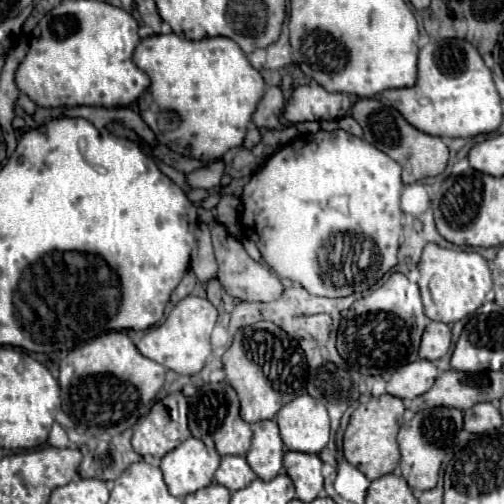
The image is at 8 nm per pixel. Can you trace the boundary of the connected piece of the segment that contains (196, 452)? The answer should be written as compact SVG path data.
M189 437L179 447L175 447L173 451L169 451L161 459L161 465L159 467L163 471L163 479L165 479L167 487L169 487L169 493L173 497L179 497L181 499L181 497L185 497L189 493L195 493L195 491L211 485L213 483L213 475L215 475L219 463L221 463L221 457L215 451L207 449L201 439Z

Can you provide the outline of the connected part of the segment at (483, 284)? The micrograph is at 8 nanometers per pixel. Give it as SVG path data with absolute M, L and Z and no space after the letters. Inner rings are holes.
M435 243L425 245L421 261L417 267L403 273L412 283L421 287L421 297L425 305L425 315L431 321L455 323L465 315L473 313L477 307L485 303L485 295L491 291L491 269L487 261L475 251L457 251L445 249Z

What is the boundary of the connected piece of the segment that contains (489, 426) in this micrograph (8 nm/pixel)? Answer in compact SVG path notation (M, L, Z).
M477 403L465 411L463 427L469 433L487 433L499 429L503 425L503 417L493 403Z

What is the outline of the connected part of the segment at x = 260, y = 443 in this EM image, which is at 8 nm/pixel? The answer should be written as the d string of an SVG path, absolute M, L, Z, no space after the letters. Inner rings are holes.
M273 419L251 423L253 443L247 453L247 463L263 481L271 481L283 467L283 441Z

